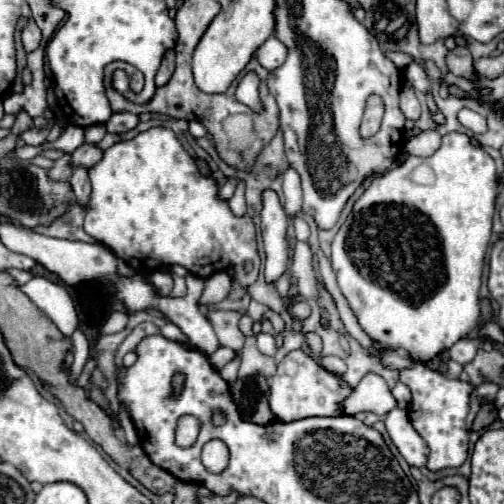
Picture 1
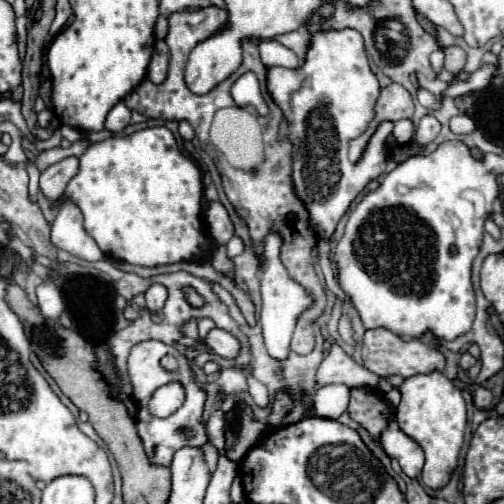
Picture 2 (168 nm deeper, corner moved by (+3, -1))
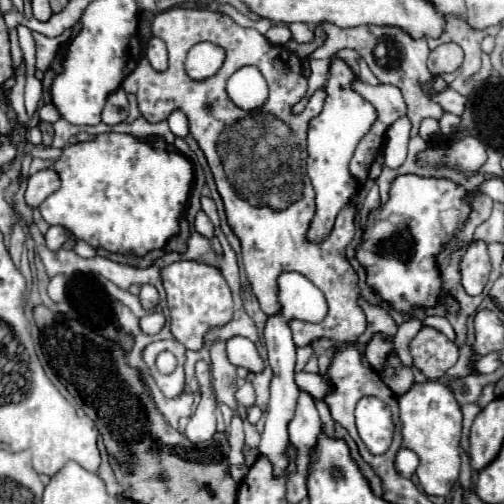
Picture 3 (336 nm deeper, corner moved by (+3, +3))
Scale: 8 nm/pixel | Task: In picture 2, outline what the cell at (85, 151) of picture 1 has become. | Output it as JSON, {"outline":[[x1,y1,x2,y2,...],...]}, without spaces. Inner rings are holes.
{"outline":[[67,157,51,167,47,167,43,173,41,173,41,179,39,179,39,189,41,193,47,197,47,199,57,199,63,195,65,191,65,185,71,177,77,175,77,169,79,169,79,159,77,157]]}

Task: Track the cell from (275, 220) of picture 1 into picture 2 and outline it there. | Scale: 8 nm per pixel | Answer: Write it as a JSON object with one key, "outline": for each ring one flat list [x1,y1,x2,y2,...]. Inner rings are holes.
{"outline":[[271,233,265,237,265,267,261,271,261,295,263,295,263,309,261,309,261,325,263,325,263,339,269,355,283,363,289,357,291,351,291,335,295,329,297,319,303,311,307,311,313,305,313,295,305,291,297,281,293,281,279,261,279,249,281,249,281,237,277,233]]}

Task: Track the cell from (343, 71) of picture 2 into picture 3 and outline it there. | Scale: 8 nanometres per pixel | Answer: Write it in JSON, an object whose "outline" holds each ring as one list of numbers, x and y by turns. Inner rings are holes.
{"outline":[[339,57,331,59,327,85,325,85,325,105,317,117,309,121,309,133,307,133,307,175,311,179,311,185,317,193,317,213,313,219,313,225,309,229,311,241,321,241,329,229,333,227,333,221,337,213,353,199,353,195,359,191,359,181,349,173,349,159,353,155,355,145,359,139,371,129,371,125,377,119,375,107,365,101,355,89,353,81,357,79,355,71]]}

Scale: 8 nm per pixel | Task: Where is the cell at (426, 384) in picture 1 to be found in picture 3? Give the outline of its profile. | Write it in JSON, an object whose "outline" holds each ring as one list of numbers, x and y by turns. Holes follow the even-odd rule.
{"outline":[[443,381,413,383,407,393,397,395,397,401,401,407,403,447,413,449,421,459,417,467,419,485,427,495,449,495,459,477,459,439,463,427,463,413,453,391]]}

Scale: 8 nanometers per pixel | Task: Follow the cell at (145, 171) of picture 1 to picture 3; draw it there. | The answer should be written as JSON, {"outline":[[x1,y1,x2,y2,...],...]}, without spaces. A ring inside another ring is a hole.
{"outline":[[101,133,95,135,93,141,65,147,53,169,61,177,61,187,39,207,49,225,63,225,71,229,77,239,83,239,93,247,137,257,143,257,153,249,163,249,165,243,179,233,179,219,193,185,193,165,185,155,167,151,161,135,135,137,129,133]]}

